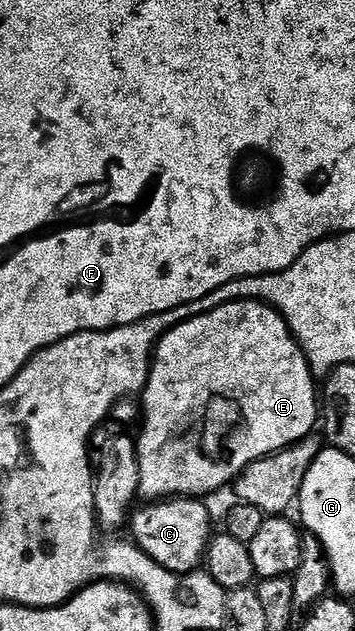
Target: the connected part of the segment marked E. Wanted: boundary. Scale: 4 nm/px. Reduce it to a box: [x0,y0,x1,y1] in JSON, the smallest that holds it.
[136,326,319,498]

